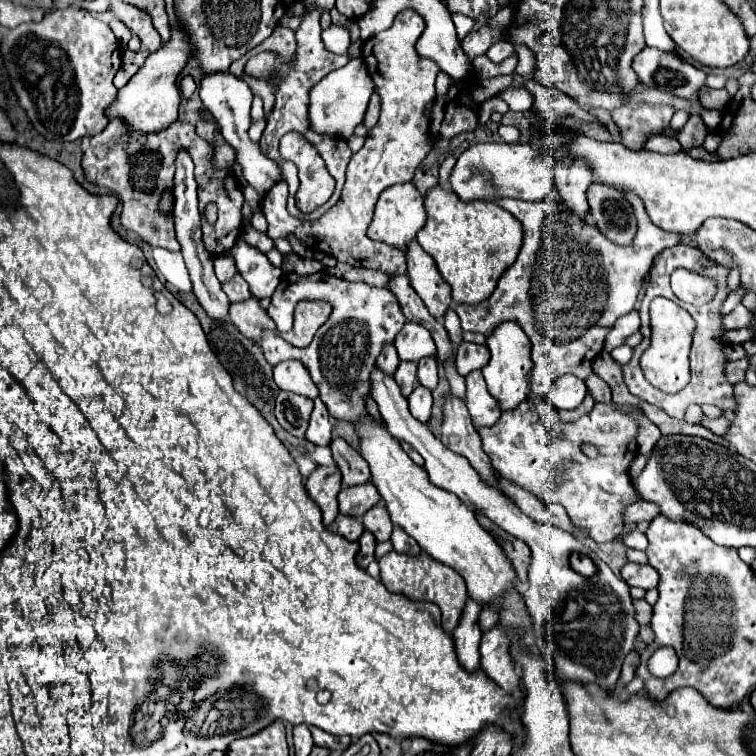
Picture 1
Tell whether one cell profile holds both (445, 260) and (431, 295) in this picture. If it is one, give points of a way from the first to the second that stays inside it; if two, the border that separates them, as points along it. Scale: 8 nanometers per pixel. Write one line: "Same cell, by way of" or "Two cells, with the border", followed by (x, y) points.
Two cells, with the border (415, 241), (418, 241), (421, 249), (424, 249), (424, 252), (430, 254), (436, 261), (437, 269), (440, 271), (442, 278), (451, 286), (454, 304)

